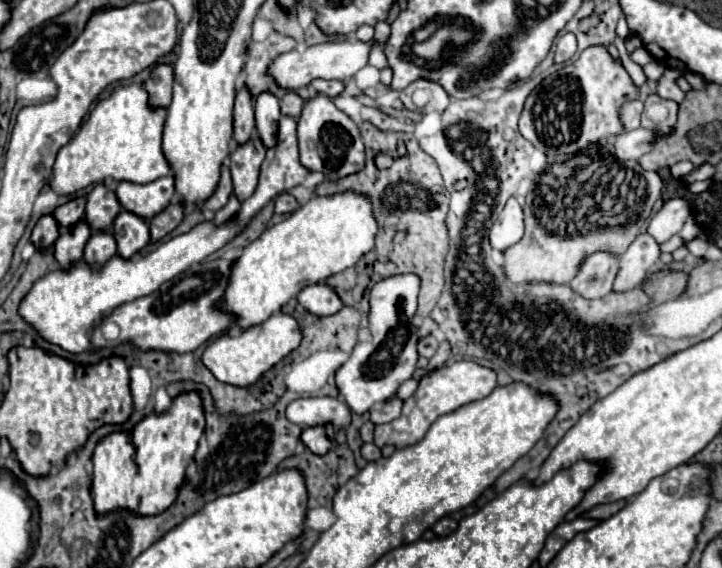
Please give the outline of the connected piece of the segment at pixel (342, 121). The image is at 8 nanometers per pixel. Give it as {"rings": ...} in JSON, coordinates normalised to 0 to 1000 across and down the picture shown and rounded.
{"rings":[[[438,167],[421,185],[413,210],[413,255],[418,294],[427,301],[452,301],[460,319],[490,308],[507,290],[507,269],[496,220],[479,199],[468,195],[460,174],[449,167]]]}

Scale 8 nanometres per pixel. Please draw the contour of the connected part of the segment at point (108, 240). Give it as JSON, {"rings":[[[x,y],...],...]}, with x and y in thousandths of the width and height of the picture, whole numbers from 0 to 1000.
{"rings":[[[130,407],[127,417],[119,428],[116,438],[116,460],[122,467],[141,467],[147,456],[155,456],[161,449],[161,424],[152,410],[136,410]]]}

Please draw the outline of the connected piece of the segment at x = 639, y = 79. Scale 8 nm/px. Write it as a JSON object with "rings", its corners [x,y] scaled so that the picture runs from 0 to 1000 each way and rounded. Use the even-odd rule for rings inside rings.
{"rings":[[[853,65],[853,69],[850,69],[850,76],[853,76],[856,90],[859,90],[859,104],[861,104],[861,111],[864,111],[867,125],[873,129],[875,143],[878,143],[881,150],[892,150],[892,146],[895,146],[895,132],[892,132],[892,121],[889,121],[886,114],[881,114],[878,107],[873,107],[873,104],[870,104],[870,97],[867,97],[870,90],[867,90],[867,83],[864,83],[864,72],[861,72],[859,65]]]}

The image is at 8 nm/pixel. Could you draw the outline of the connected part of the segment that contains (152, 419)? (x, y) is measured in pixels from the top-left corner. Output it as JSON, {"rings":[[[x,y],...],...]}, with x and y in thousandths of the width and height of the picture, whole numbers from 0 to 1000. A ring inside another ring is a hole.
{"rings":[[[274,692],[244,699],[235,724],[224,731],[230,731],[230,738],[211,727],[199,734],[186,759],[155,761],[136,780],[127,805],[127,879],[136,907],[147,907],[147,900],[161,896],[191,900],[191,907],[219,907],[230,900],[241,879],[247,879],[247,857],[258,840],[260,812],[269,805],[274,776],[283,762],[283,727]],[[186,808],[191,829],[186,822]]]}

